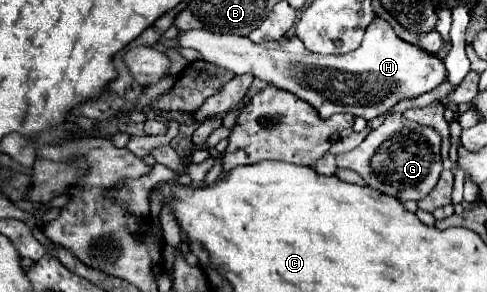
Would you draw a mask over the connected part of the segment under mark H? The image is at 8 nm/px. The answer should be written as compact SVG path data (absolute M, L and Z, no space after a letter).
M374 18L368 24L362 44L350 54L320 56L310 52L296 36L254 44L244 36L216 34L208 30L180 32L178 44L198 50L202 58L214 66L234 74L252 74L296 94L316 108L322 118L330 118L336 112L350 112L352 116L372 120L388 112L396 102L430 92L446 80L446 66L438 56L400 40L392 26L382 18Z

